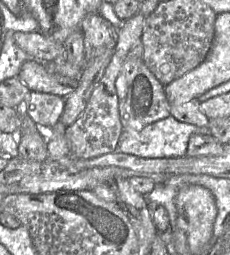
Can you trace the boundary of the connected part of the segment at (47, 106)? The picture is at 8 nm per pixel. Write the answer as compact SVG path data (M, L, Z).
M31 91L22 104L22 112L40 128L56 125L63 114L65 98L48 93Z

